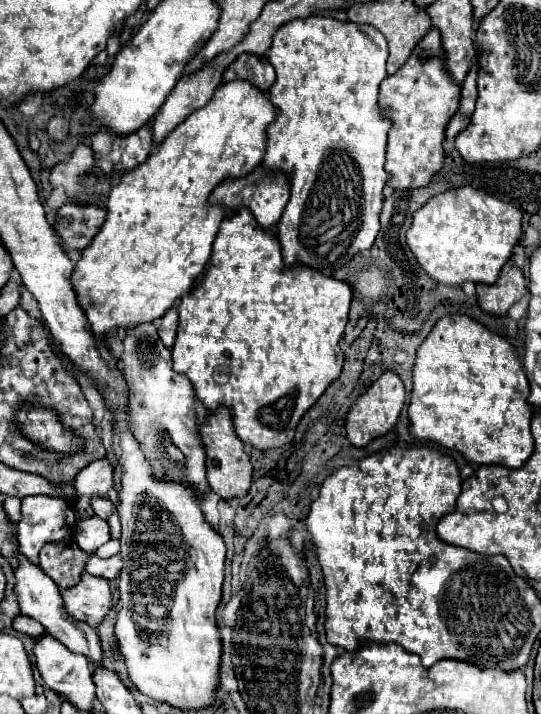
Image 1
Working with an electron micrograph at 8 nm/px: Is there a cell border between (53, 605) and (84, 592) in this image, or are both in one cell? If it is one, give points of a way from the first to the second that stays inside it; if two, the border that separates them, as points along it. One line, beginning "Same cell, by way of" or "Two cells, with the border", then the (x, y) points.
Two cells, with the border (60, 589), (60, 594), (64, 599), (64, 606), (68, 614), (72, 618), (80, 620), (81, 623), (85, 622), (88, 626), (96, 629)

